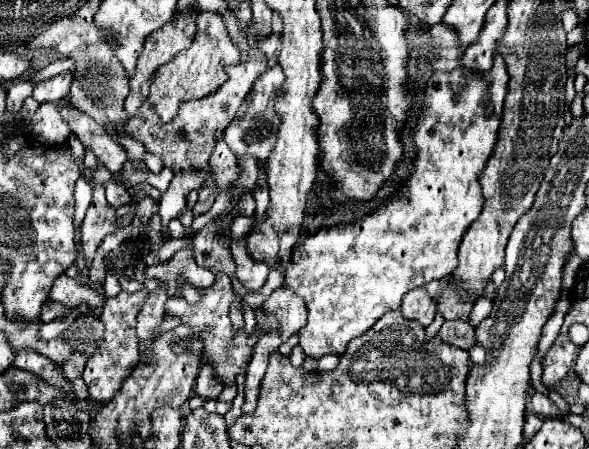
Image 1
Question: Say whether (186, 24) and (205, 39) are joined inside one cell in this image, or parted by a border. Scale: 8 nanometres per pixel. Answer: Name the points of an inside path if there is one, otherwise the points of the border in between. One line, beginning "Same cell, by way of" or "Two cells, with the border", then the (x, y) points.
Two cells, with the border (152, 79), (160, 66), (173, 60), (178, 55), (178, 52), (183, 52), (190, 48), (196, 35), (198, 12)

